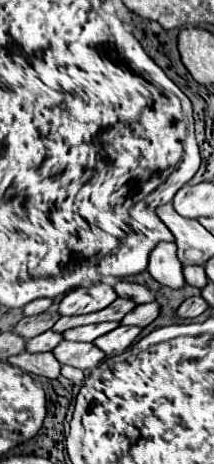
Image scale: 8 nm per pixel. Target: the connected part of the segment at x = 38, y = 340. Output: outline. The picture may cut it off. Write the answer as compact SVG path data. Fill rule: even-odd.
M46 330L30 340L26 340L26 350L28 352L50 352L52 348L56 348L56 344L62 340L62 334L56 334L52 330Z

